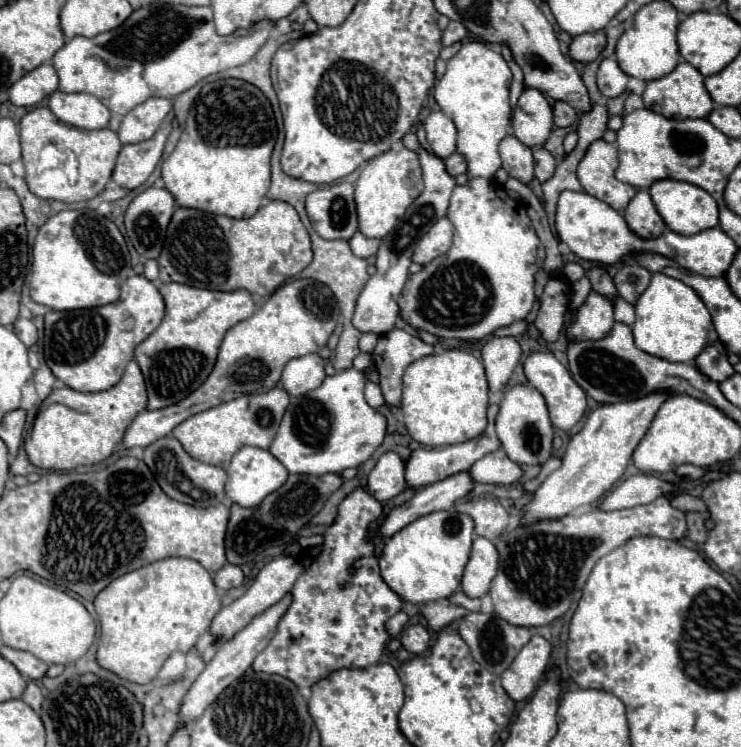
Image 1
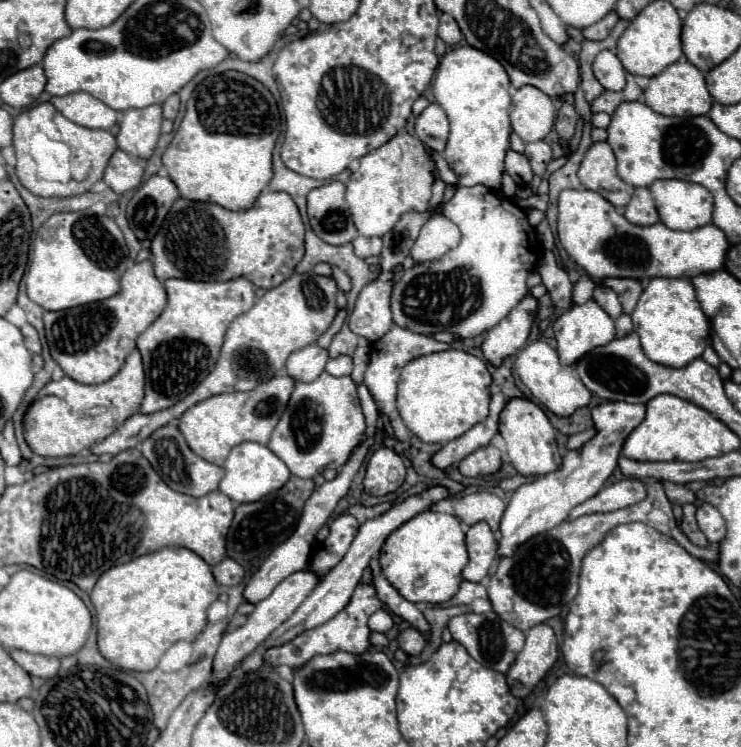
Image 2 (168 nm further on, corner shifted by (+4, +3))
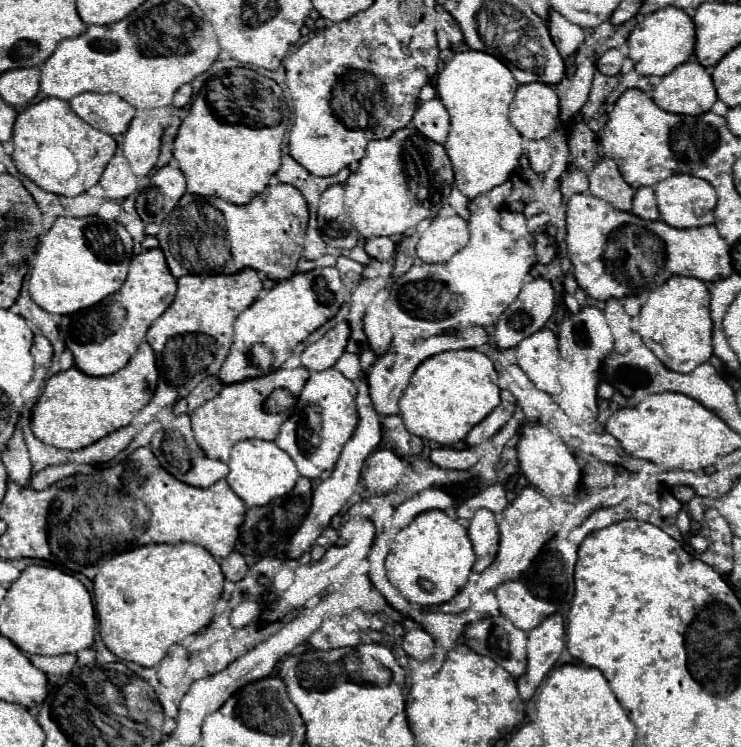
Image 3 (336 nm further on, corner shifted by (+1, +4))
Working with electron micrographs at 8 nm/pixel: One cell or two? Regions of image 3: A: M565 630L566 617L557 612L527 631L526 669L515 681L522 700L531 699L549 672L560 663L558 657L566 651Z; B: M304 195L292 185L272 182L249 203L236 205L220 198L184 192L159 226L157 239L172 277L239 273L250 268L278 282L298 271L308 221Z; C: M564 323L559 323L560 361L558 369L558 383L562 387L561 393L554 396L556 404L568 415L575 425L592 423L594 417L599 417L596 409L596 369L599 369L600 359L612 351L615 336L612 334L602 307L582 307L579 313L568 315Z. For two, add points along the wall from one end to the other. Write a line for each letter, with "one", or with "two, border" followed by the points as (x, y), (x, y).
A: one
B: one
C: one

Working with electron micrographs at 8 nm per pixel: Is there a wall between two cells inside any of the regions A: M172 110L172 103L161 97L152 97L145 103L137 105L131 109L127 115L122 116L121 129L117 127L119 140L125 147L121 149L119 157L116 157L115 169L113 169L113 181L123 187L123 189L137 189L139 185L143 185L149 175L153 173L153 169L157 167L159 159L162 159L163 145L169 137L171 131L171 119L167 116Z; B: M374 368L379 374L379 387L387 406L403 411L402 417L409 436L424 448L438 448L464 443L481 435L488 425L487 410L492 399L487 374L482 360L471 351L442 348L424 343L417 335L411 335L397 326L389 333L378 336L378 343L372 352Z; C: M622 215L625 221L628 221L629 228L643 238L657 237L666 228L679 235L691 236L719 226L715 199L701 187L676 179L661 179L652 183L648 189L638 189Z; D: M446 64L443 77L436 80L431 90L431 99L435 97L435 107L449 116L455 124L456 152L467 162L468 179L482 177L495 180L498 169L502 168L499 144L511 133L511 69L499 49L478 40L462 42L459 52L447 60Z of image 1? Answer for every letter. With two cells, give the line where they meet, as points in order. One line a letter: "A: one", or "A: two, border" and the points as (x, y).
A: two, border (166, 118), (159, 124), (150, 138), (125, 145)
B: two, border (439, 349), (417, 358), (403, 372), (399, 409)
C: two, border (648, 189), (648, 194), (656, 211), (666, 227)
D: one

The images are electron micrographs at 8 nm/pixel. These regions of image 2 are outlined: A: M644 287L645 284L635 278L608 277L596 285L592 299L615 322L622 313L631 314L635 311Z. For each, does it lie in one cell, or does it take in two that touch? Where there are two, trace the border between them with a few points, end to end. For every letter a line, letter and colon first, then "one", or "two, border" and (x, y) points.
A: two, border (598, 284), (607, 286), (614, 291), (623, 312)

